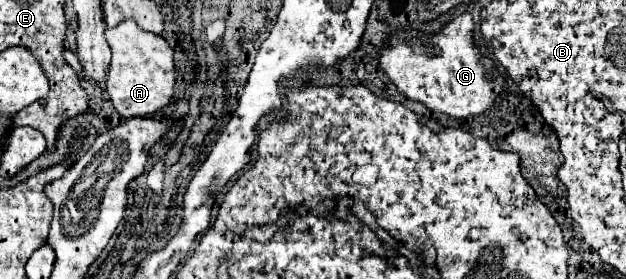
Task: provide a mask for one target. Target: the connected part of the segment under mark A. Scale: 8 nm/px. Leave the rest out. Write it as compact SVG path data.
M126 19L114 29L106 29L106 39L112 49L112 63L106 77L106 91L120 117L146 117L164 109L174 95L174 51L162 35L148 33Z

